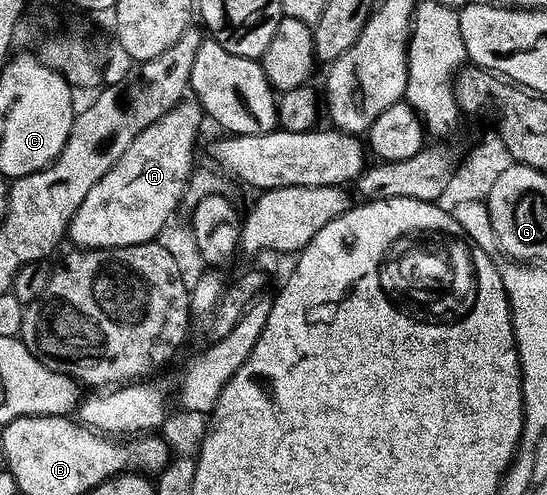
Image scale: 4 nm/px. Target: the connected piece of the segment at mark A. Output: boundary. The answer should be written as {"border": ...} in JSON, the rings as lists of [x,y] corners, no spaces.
{"border":[[[182,100],[155,124],[145,126],[129,150],[85,194],[85,202],[77,206],[67,236],[76,249],[120,248],[134,244],[150,244],[185,200],[187,185],[193,174],[193,158],[197,130],[204,119],[202,105],[195,100]]]}

